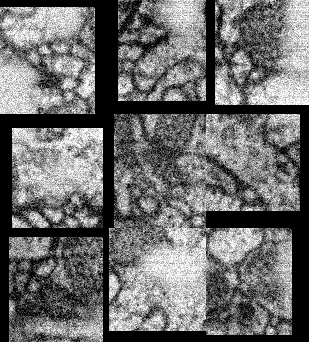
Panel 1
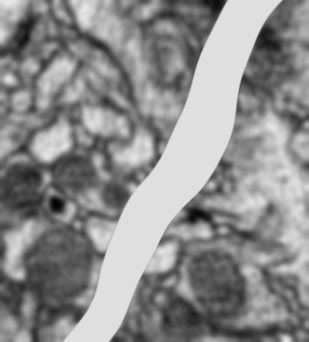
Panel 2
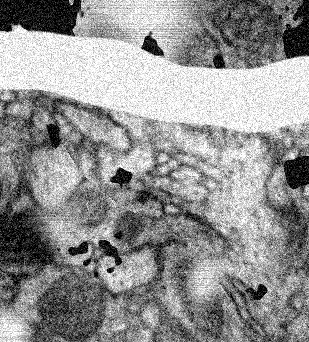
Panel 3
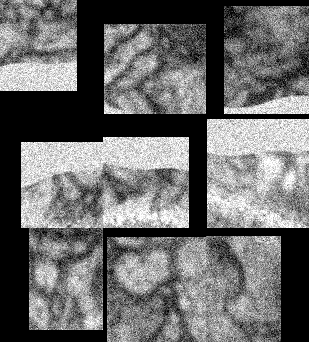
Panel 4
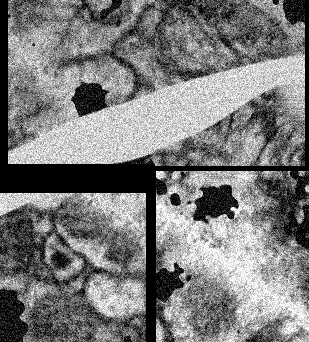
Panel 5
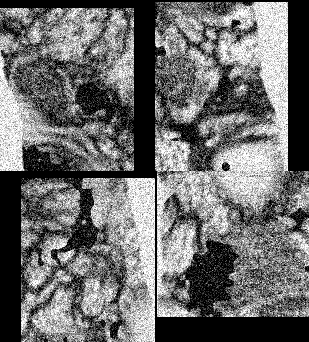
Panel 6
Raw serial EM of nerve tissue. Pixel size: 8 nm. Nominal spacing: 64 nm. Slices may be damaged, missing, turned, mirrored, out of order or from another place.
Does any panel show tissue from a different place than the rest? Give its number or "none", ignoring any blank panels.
none

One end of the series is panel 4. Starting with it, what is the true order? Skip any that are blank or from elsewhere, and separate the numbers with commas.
4, 5, 3, 2, 1, 6

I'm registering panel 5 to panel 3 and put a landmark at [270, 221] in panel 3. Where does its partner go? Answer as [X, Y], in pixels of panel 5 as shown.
[263, 195]

